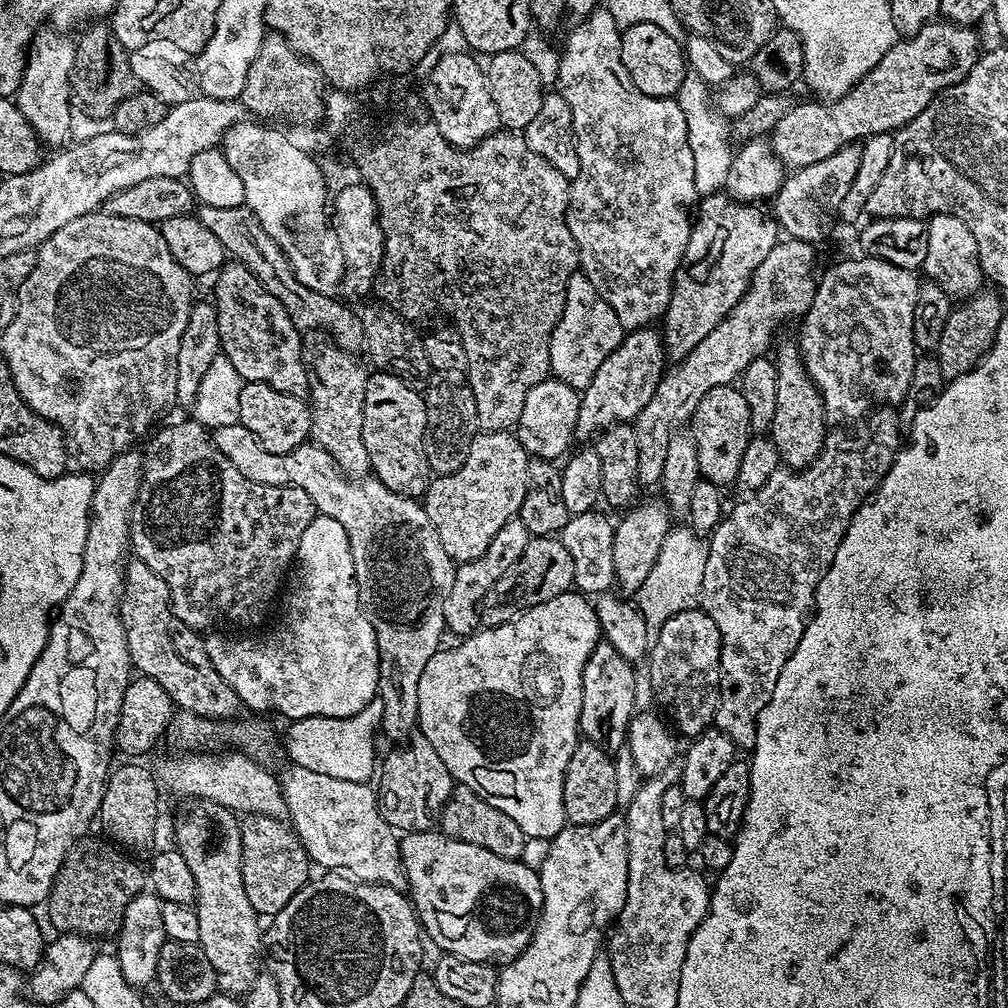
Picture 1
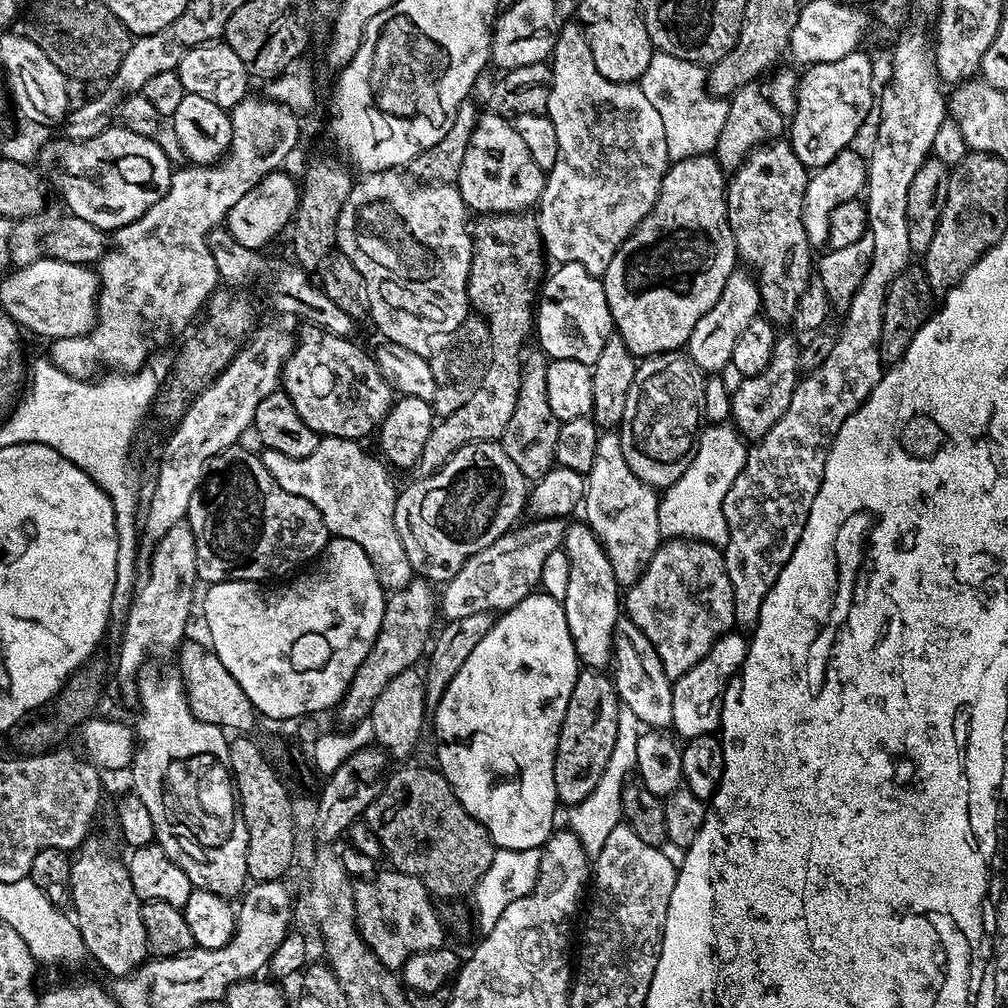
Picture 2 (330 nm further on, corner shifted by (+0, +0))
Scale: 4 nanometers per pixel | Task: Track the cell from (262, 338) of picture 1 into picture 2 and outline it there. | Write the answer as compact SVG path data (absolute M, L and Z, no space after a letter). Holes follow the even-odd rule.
M304 326L301 330L300 336L298 332L298 339L295 341L295 348L290 354L290 358L284 364L284 375L282 377L282 390L290 398L290 402L294 402L294 410L298 412L298 418L302 418L302 422L314 430L317 436L323 438L326 436L333 436L334 438L346 438L347 440L354 440L357 442L363 441L365 438L363 436L368 436L379 429L380 424L386 418L386 414L394 403L394 391L393 385L388 382L388 380L380 373L380 368L376 364L375 359L371 355L364 353L358 345L355 344L355 339L349 338L347 336L335 336L330 334L325 330L325 328L317 328L315 326Z

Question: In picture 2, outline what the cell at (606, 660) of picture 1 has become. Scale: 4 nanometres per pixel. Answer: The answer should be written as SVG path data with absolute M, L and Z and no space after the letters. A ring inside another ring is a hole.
M579 522L565 527L564 543L562 545L566 558L570 558L570 583L566 586L563 598L566 626L570 626L570 638L574 642L576 659L585 669L604 670L612 662L612 639L617 620L622 616L622 588L614 578L614 570L610 570L610 558L606 558L606 550L600 545L600 540L587 523Z

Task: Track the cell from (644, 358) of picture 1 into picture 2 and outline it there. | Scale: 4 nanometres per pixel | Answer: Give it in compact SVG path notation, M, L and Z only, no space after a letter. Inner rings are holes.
M712 154L675 161L662 178L662 186L650 214L646 214L630 238L618 246L614 258L610 258L610 266L604 271L602 279L615 335L637 358L683 349L698 318L702 318L702 314L718 302L726 286L726 278L730 278L737 268L736 239L728 221L724 169Z

